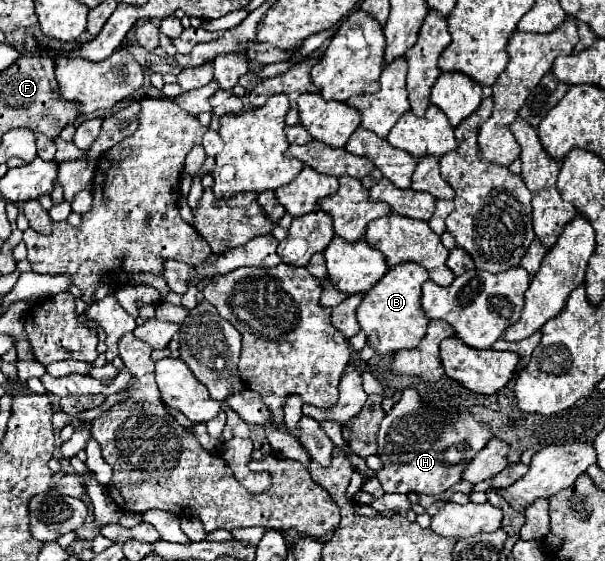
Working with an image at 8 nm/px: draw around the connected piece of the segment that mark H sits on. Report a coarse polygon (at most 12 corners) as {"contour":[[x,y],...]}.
{"contour":[[415,387],[383,417],[385,493],[441,497],[491,431]]}

